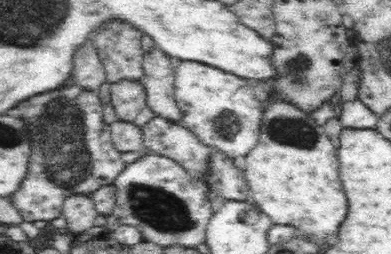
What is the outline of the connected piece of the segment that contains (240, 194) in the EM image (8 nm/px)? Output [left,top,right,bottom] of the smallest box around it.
[206,149,251,202]

